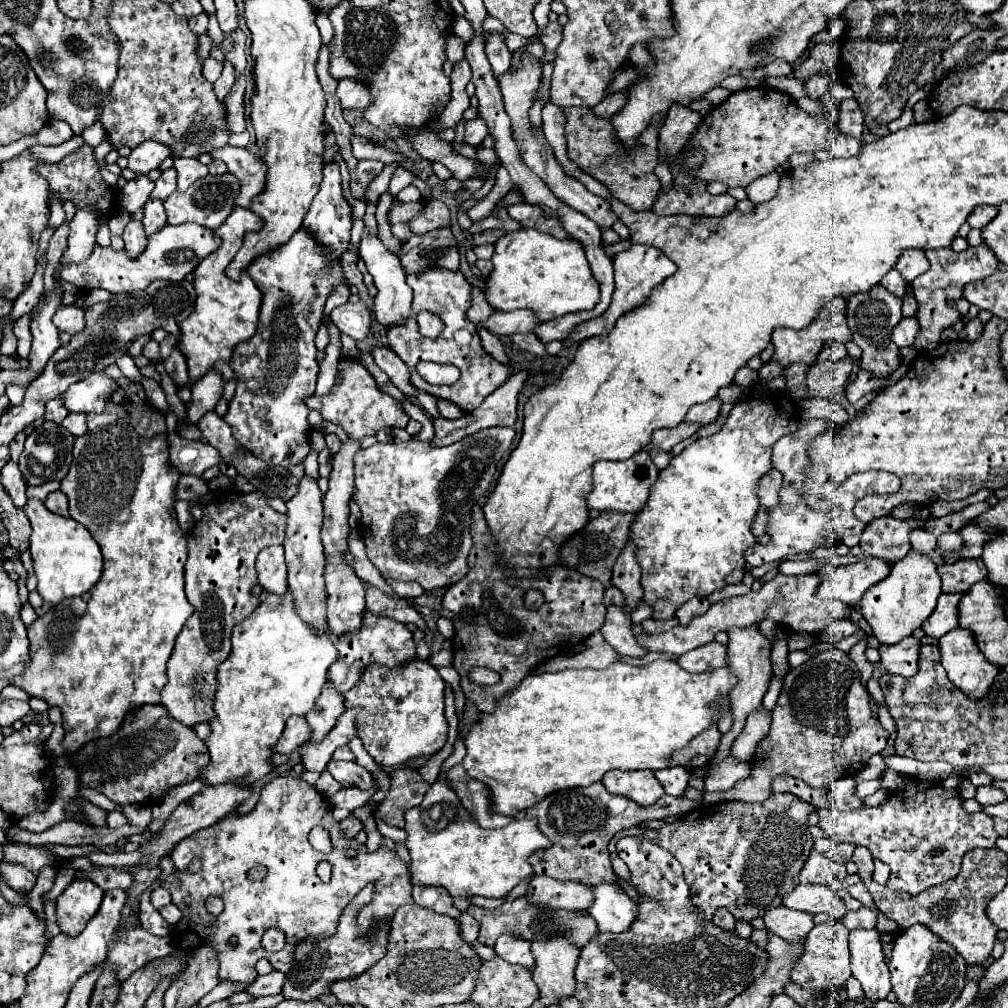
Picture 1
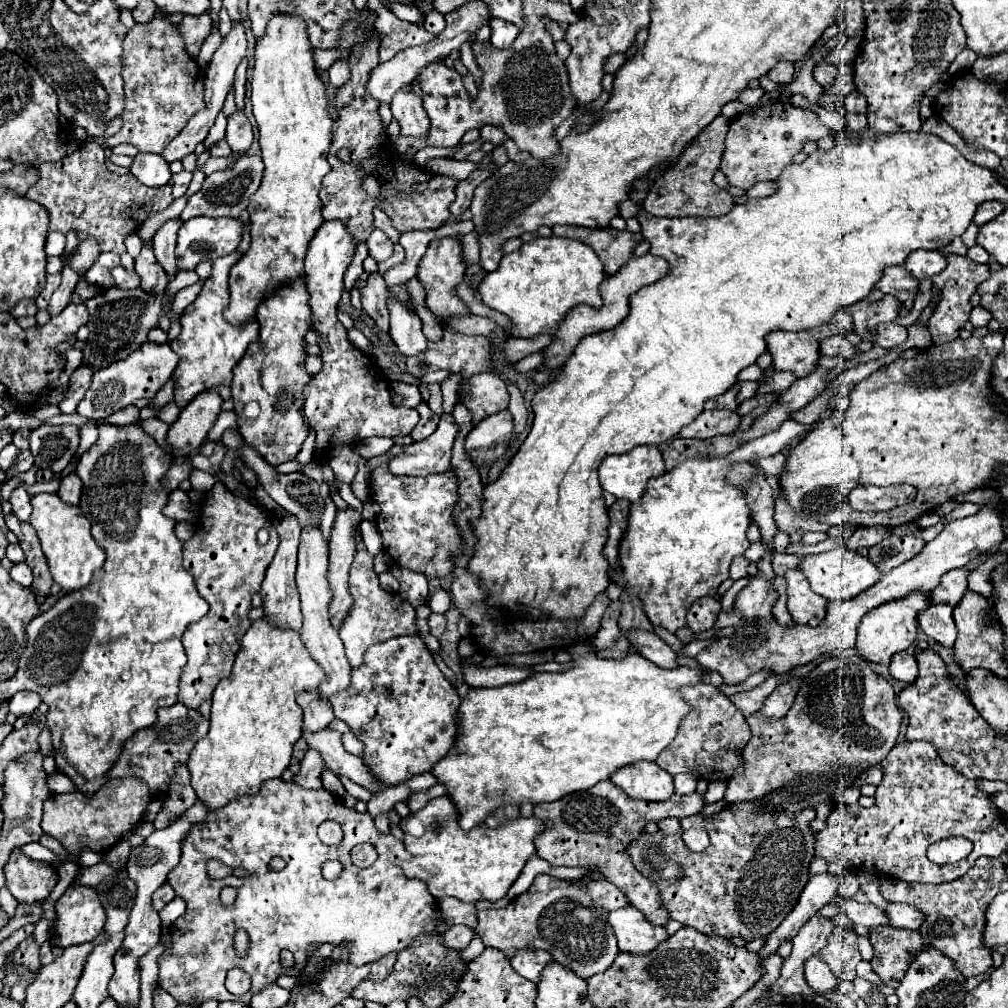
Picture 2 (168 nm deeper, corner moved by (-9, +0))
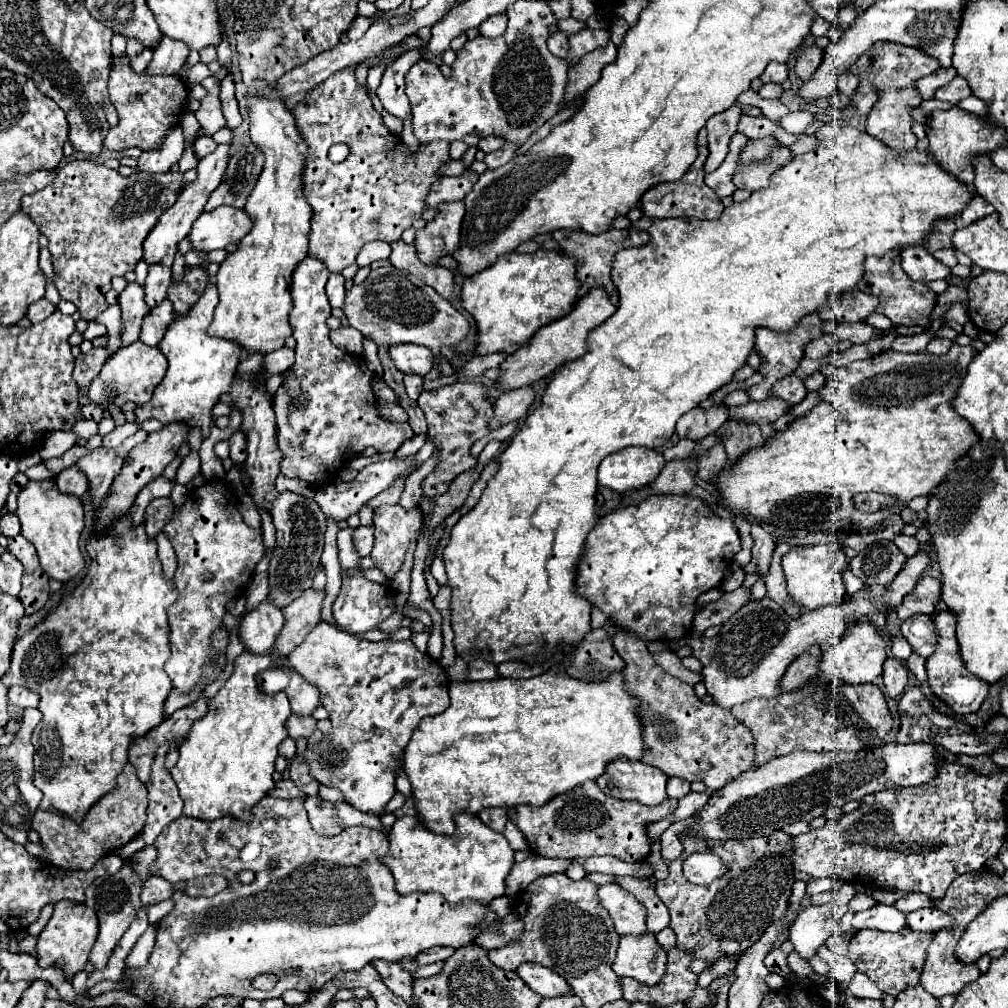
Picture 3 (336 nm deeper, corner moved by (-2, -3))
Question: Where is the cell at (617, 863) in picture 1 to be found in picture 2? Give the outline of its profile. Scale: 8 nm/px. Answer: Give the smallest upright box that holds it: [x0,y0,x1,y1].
[628,803,816,943]

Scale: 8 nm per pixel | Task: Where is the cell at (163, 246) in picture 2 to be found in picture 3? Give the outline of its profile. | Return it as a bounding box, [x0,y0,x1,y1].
[145,264,171,308]

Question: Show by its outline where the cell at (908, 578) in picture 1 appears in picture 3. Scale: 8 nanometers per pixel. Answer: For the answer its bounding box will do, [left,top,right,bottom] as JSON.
[819,620,887,684]

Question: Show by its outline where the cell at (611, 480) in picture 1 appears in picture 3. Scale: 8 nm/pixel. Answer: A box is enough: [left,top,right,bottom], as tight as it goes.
[597,448,665,494]

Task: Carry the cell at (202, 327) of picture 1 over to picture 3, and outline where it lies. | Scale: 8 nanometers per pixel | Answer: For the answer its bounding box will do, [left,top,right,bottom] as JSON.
[135,282,243,438]

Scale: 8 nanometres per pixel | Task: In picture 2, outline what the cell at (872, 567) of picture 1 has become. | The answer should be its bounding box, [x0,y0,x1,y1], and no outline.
[798,547,880,601]

